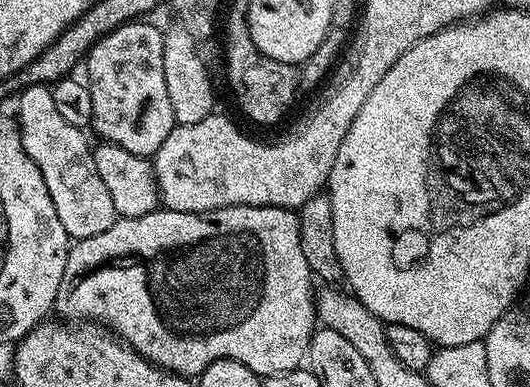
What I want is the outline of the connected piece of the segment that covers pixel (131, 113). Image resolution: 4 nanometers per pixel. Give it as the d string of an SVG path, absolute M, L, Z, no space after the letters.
M150 22L121 24L104 38L100 38L90 48L84 61L85 79L92 94L93 131L102 135L107 144L115 144L137 156L153 157L160 150L164 138L176 127L172 114L172 102L168 102L168 82L164 82L164 32L153 28Z

